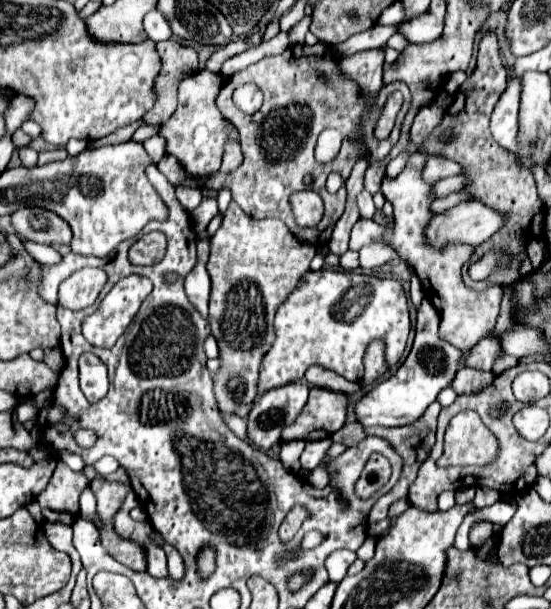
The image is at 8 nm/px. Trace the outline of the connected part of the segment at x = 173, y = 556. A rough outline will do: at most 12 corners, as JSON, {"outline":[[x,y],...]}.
{"outline":[[163,545],[168,573],[173,579],[183,579],[185,567],[178,551]]}

